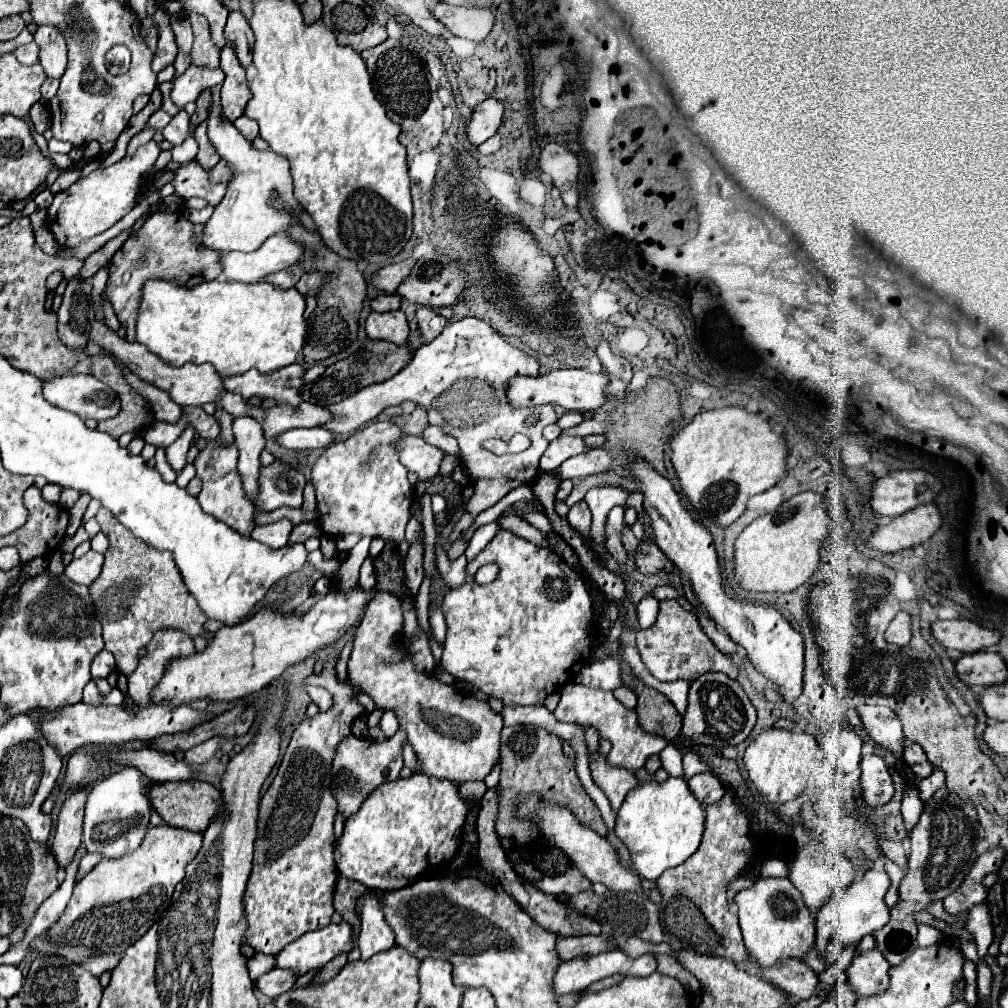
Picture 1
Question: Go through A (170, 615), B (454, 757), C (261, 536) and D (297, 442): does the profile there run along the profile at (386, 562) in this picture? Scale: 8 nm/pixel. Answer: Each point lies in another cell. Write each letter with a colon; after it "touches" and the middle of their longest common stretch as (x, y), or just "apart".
A: apart
B: touches (389, 592)
C: apart
D: apart

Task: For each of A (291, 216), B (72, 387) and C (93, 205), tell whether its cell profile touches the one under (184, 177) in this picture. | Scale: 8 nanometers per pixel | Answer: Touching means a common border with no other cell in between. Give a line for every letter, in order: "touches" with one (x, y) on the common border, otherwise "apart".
A: touches (224, 195)
B: apart
C: apart

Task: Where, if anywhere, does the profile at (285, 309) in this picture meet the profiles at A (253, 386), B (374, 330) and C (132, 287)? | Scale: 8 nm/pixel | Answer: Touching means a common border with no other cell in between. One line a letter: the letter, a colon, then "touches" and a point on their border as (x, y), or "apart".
A: touches (261, 371)
B: apart
C: touches (140, 298)

